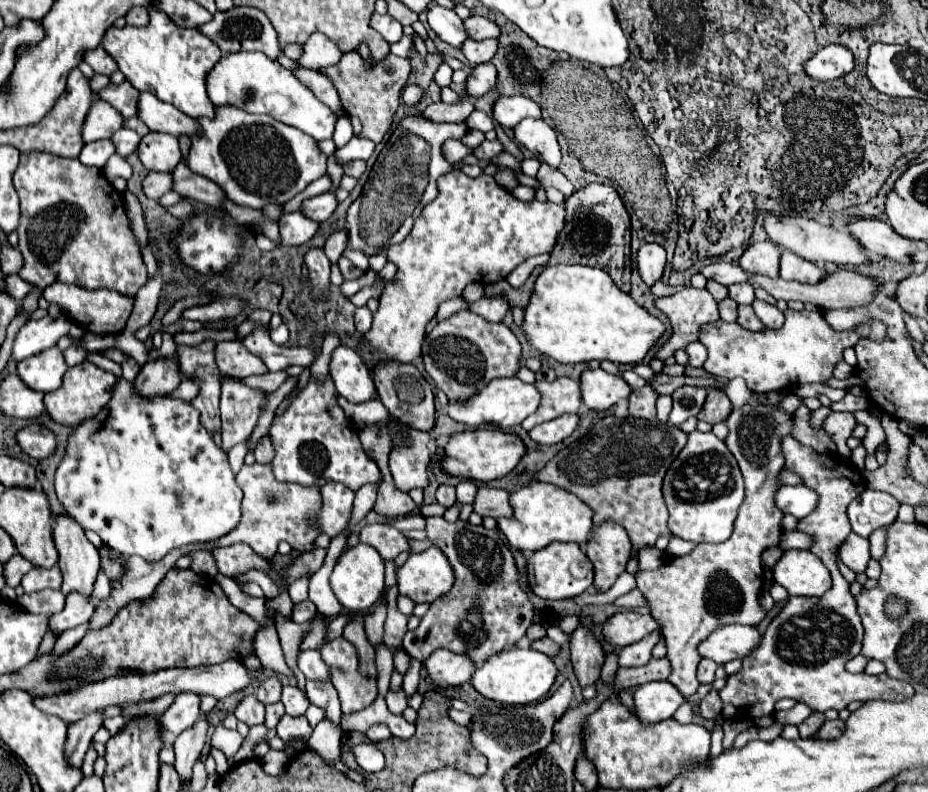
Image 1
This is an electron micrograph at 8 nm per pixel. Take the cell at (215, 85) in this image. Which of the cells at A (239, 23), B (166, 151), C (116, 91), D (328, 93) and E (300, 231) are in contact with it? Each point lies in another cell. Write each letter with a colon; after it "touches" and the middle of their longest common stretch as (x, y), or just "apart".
A: touches (250, 50)
B: apart
C: apart
D: touches (314, 94)
E: apart

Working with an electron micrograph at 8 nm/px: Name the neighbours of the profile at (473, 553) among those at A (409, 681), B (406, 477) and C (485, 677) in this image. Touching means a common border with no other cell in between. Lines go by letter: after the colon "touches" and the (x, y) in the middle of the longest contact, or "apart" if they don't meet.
A: touches (416, 659)
B: apart
C: touches (493, 655)

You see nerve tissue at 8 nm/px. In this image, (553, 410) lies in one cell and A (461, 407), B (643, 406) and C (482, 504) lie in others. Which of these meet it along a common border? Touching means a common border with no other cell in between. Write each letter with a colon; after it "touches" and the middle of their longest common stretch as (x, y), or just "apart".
A: touches (538, 404)
B: apart
C: apart

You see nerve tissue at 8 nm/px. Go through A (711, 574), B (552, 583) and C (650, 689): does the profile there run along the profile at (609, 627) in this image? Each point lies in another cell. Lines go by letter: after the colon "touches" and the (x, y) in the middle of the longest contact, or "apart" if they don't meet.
A: touches (657, 622)
B: apart
C: apart

